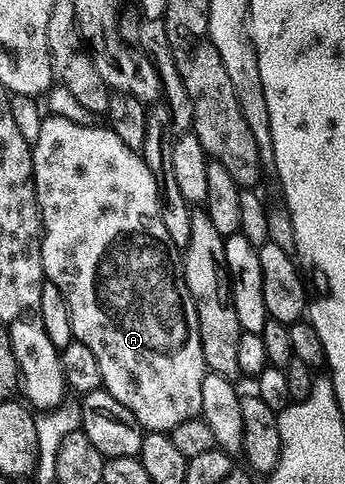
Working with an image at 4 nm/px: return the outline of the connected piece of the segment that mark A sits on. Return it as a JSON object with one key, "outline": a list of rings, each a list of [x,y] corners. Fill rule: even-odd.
{"outline":[[[46,114],[45,120],[37,127],[37,140],[31,143],[33,152],[33,178],[31,180],[37,198],[37,212],[41,214],[41,256],[43,269],[48,282],[63,293],[63,301],[67,301],[67,309],[71,313],[71,329],[73,338],[78,343],[87,345],[91,353],[95,353],[95,361],[99,361],[101,387],[119,401],[119,405],[127,405],[131,413],[141,422],[146,432],[163,431],[172,433],[175,425],[188,419],[200,416],[203,405],[203,377],[207,374],[203,345],[199,341],[199,317],[197,306],[187,289],[185,268],[183,266],[183,251],[171,241],[167,228],[161,216],[161,196],[158,195],[156,179],[152,176],[142,156],[132,151],[108,125],[79,125],[75,121],[67,121],[67,117]]]}

